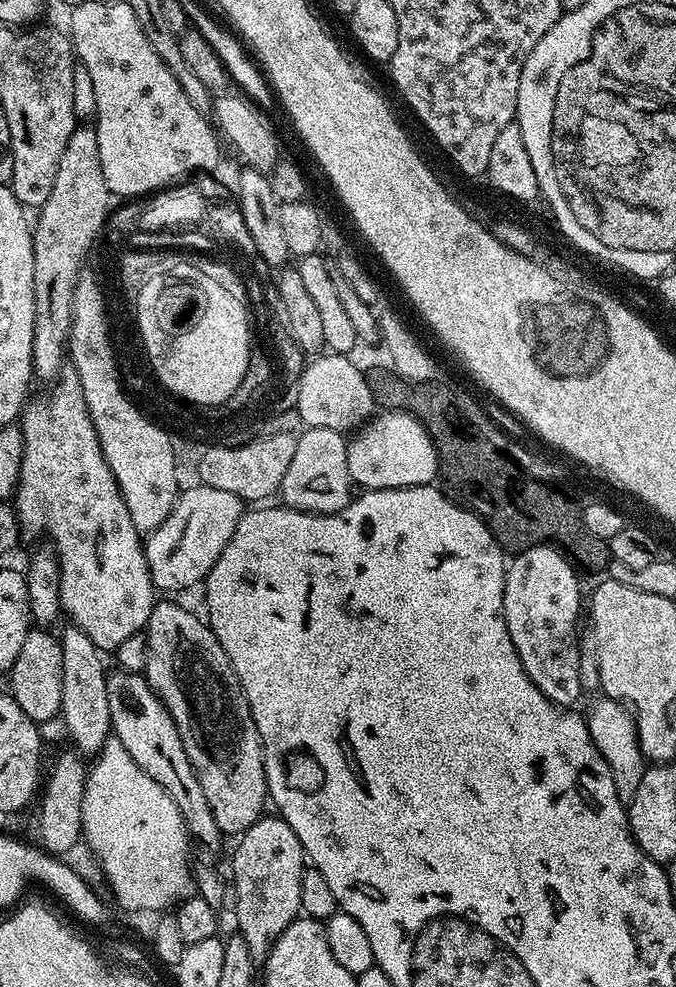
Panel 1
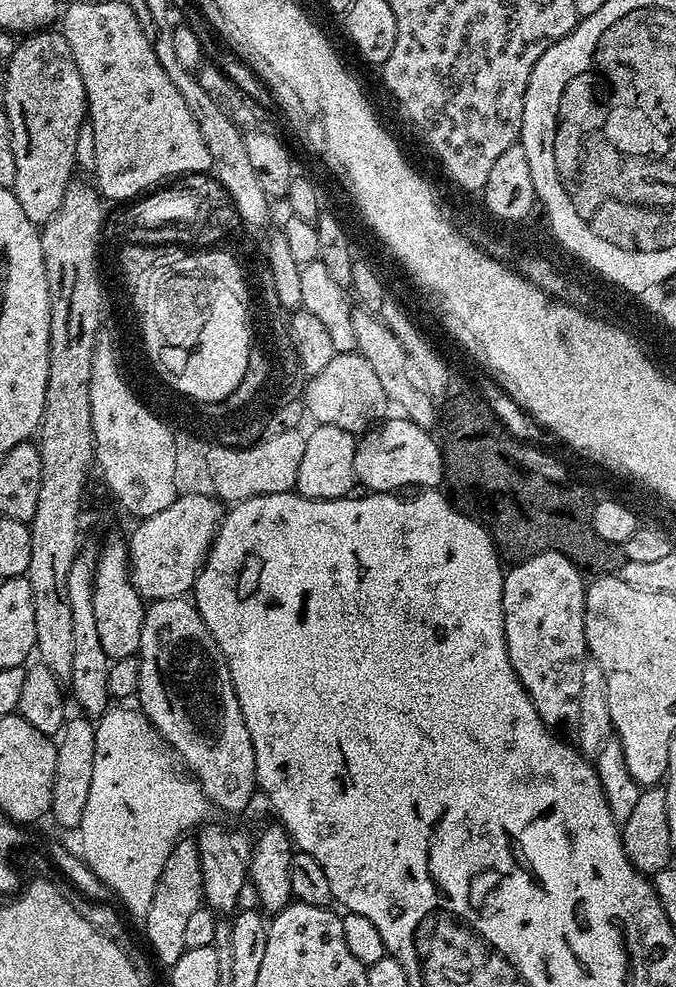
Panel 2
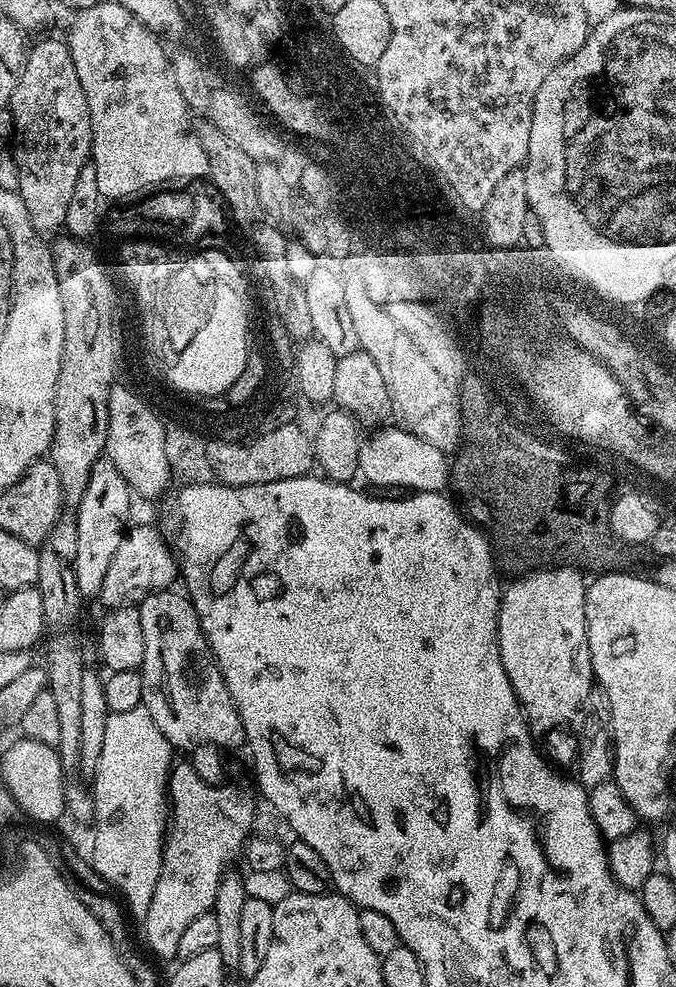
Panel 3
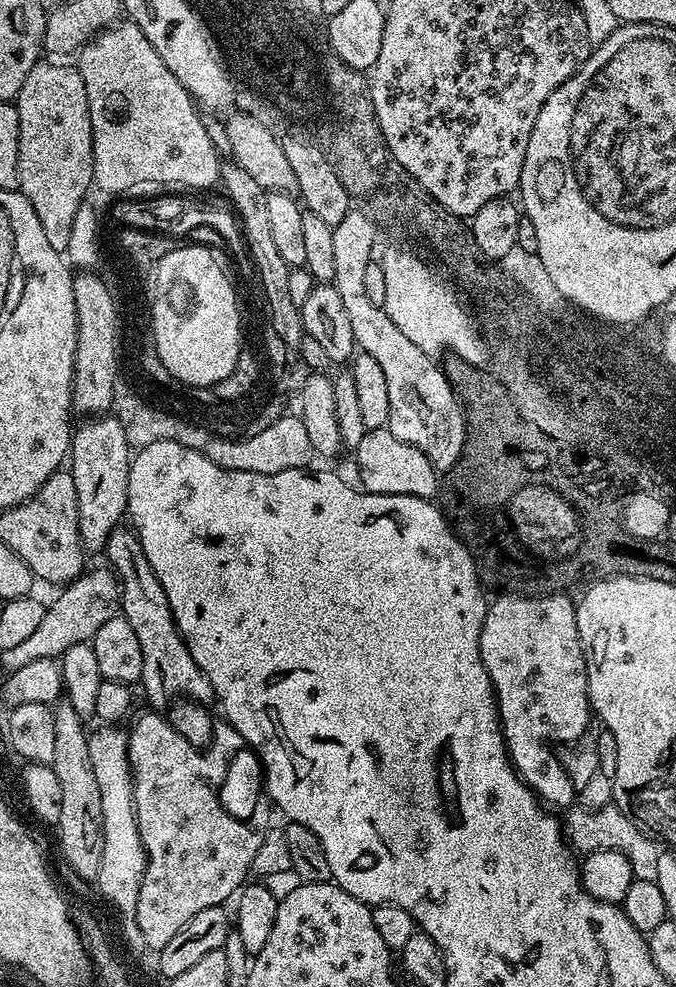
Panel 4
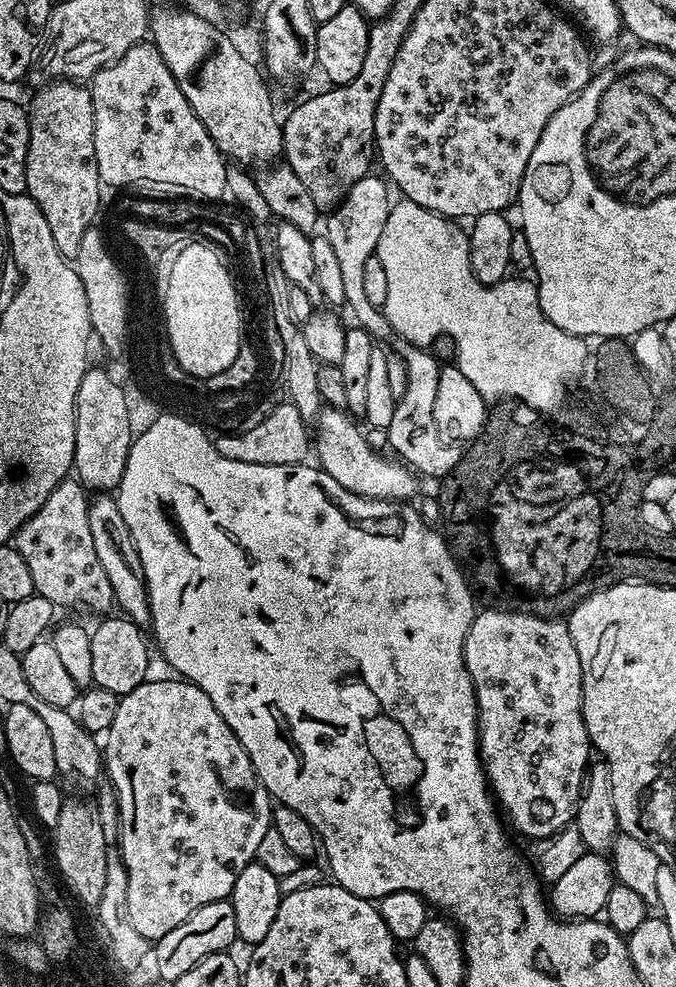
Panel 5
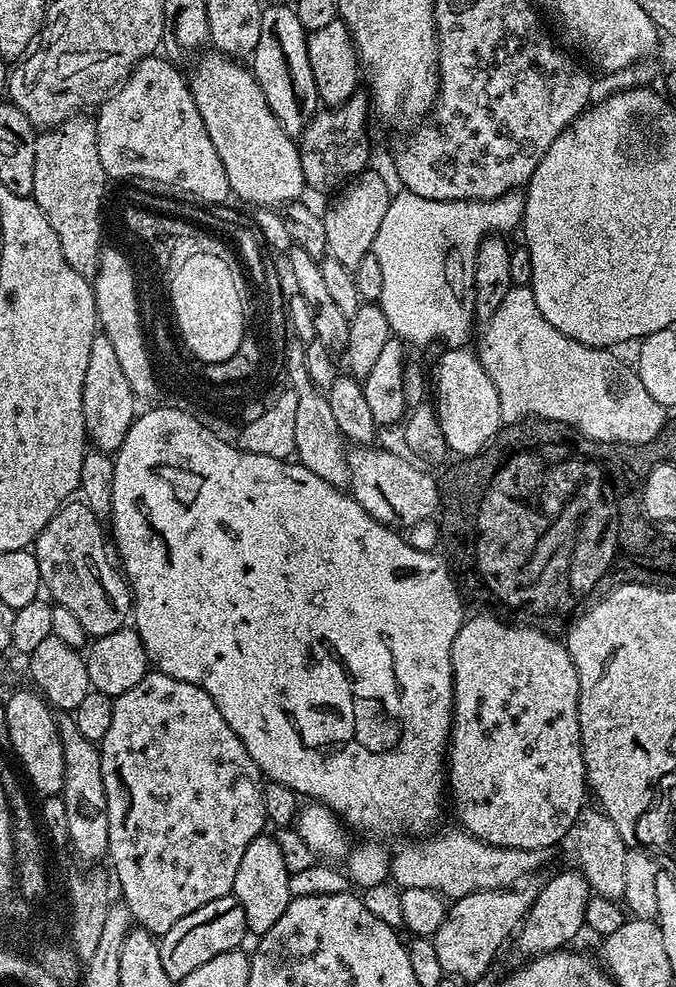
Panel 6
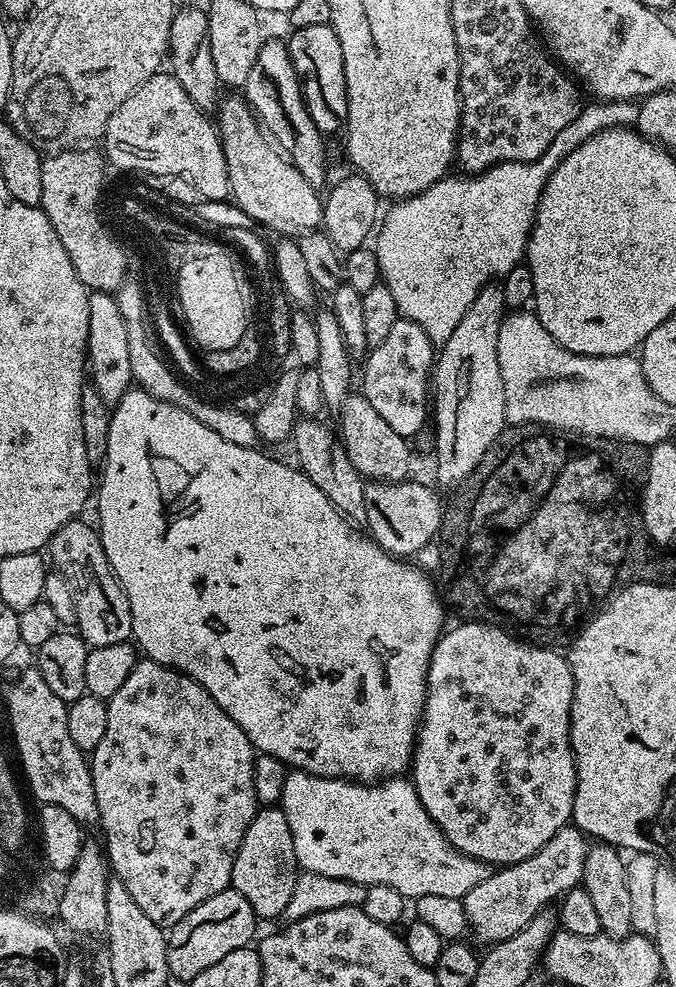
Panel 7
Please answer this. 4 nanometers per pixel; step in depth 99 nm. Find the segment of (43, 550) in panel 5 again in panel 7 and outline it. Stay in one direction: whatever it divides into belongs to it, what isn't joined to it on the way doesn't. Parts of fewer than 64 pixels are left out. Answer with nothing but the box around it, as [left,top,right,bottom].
[46,518,132,647]

